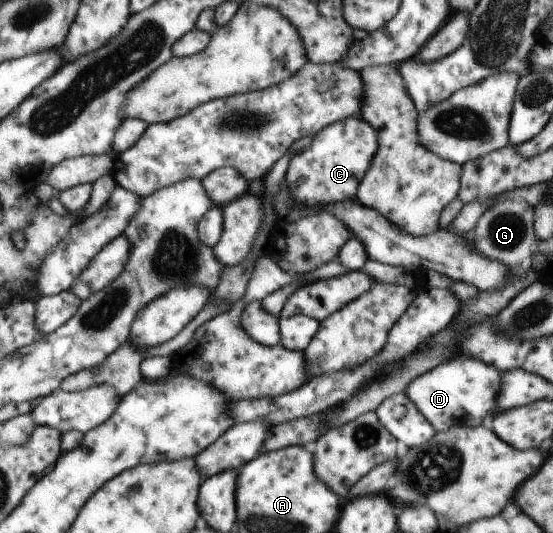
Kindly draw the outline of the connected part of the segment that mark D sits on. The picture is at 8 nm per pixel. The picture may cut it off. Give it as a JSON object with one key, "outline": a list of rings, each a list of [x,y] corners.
{"outline":[[[467,354],[452,356],[449,360],[430,371],[423,373],[414,381],[411,381],[404,395],[412,405],[429,421],[436,432],[443,432],[452,426],[484,426],[498,413],[495,406],[496,394],[500,389],[500,373],[494,366],[481,360],[472,358]]]}

